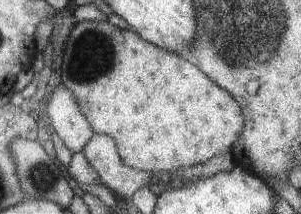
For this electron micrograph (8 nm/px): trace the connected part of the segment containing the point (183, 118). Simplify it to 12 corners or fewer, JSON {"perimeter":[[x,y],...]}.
{"perimeter":[[107,20],[73,26],[62,82],[124,164],[232,153],[235,98]]}

